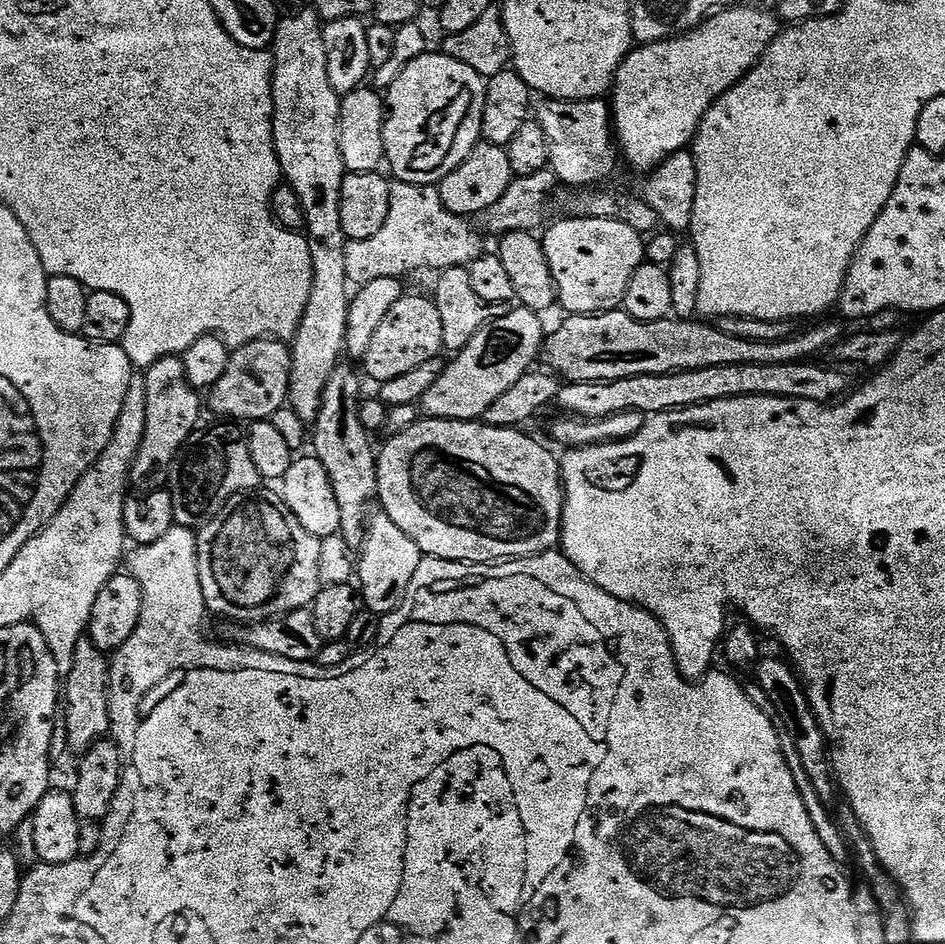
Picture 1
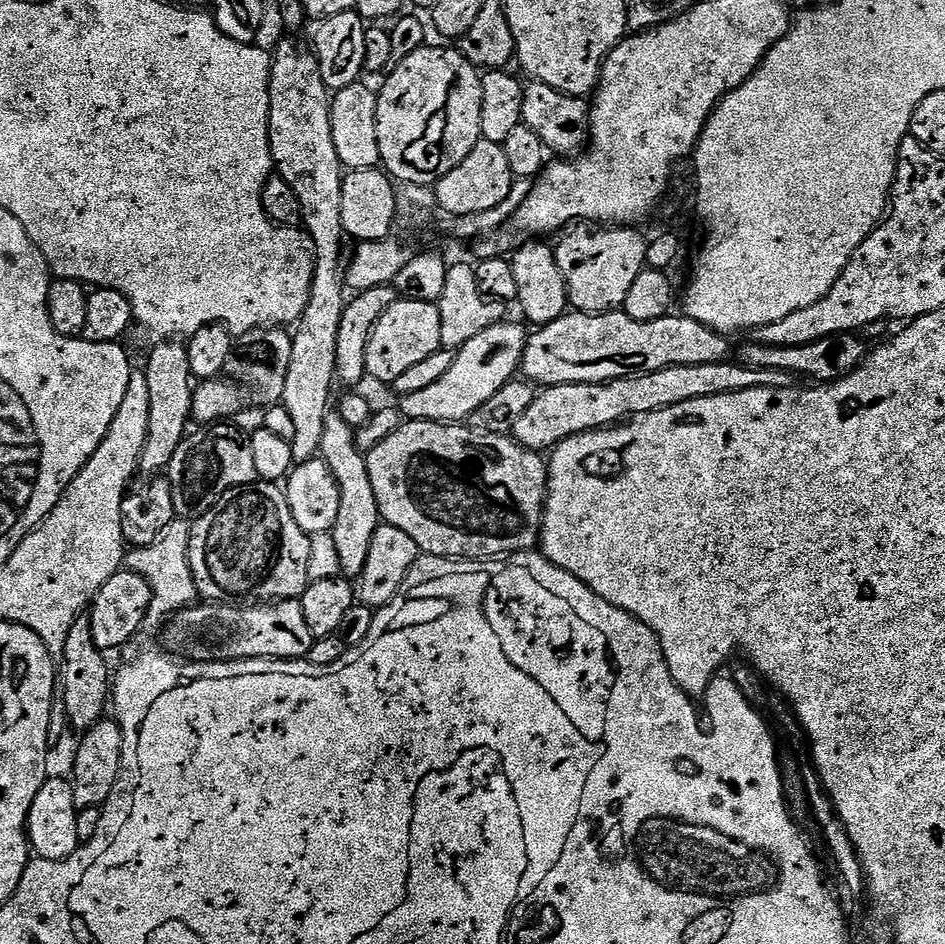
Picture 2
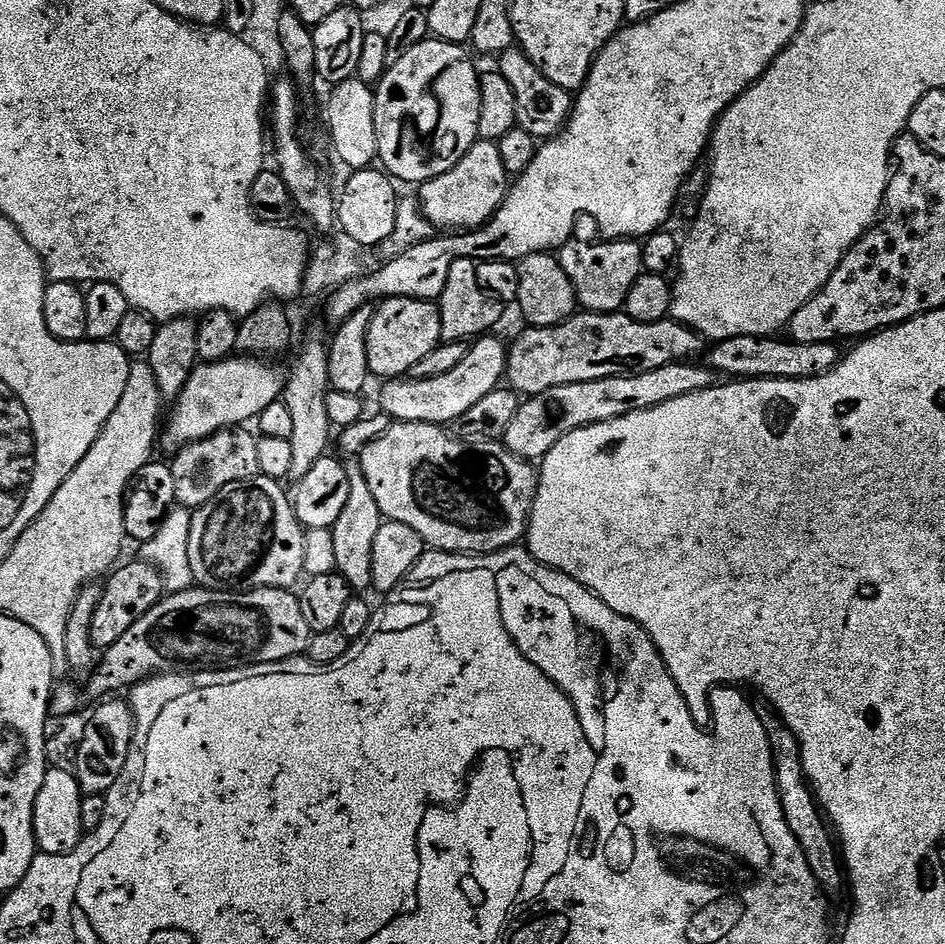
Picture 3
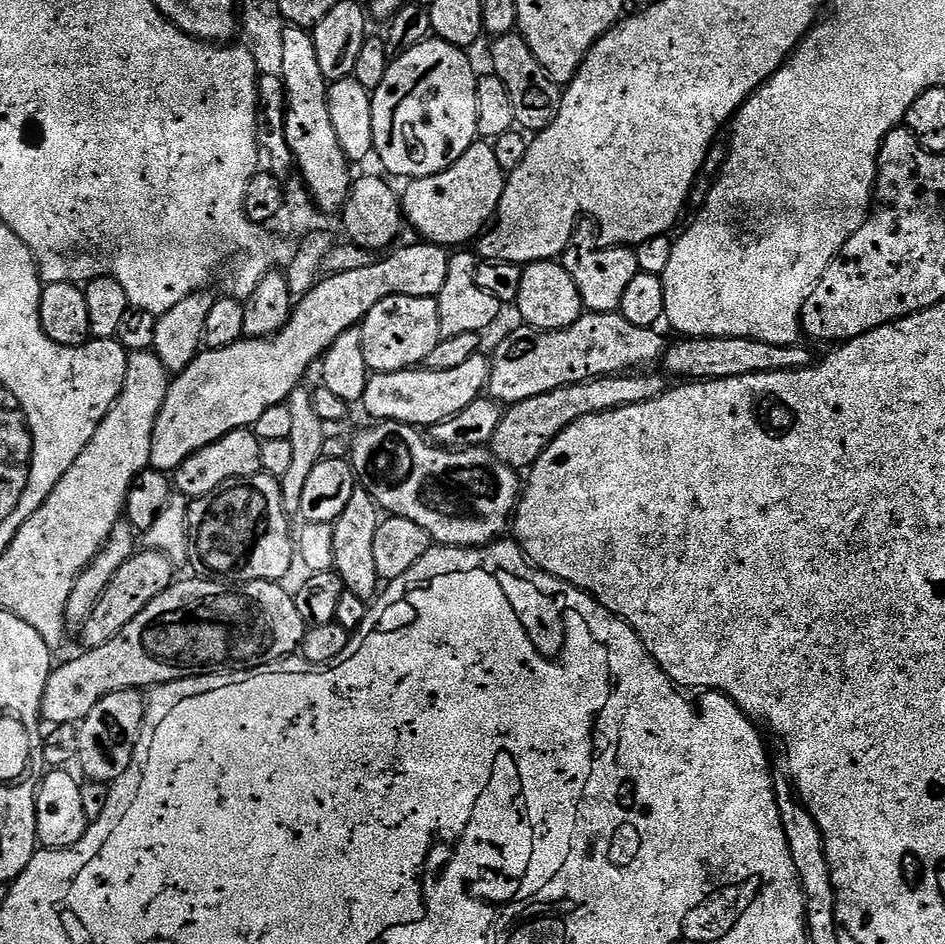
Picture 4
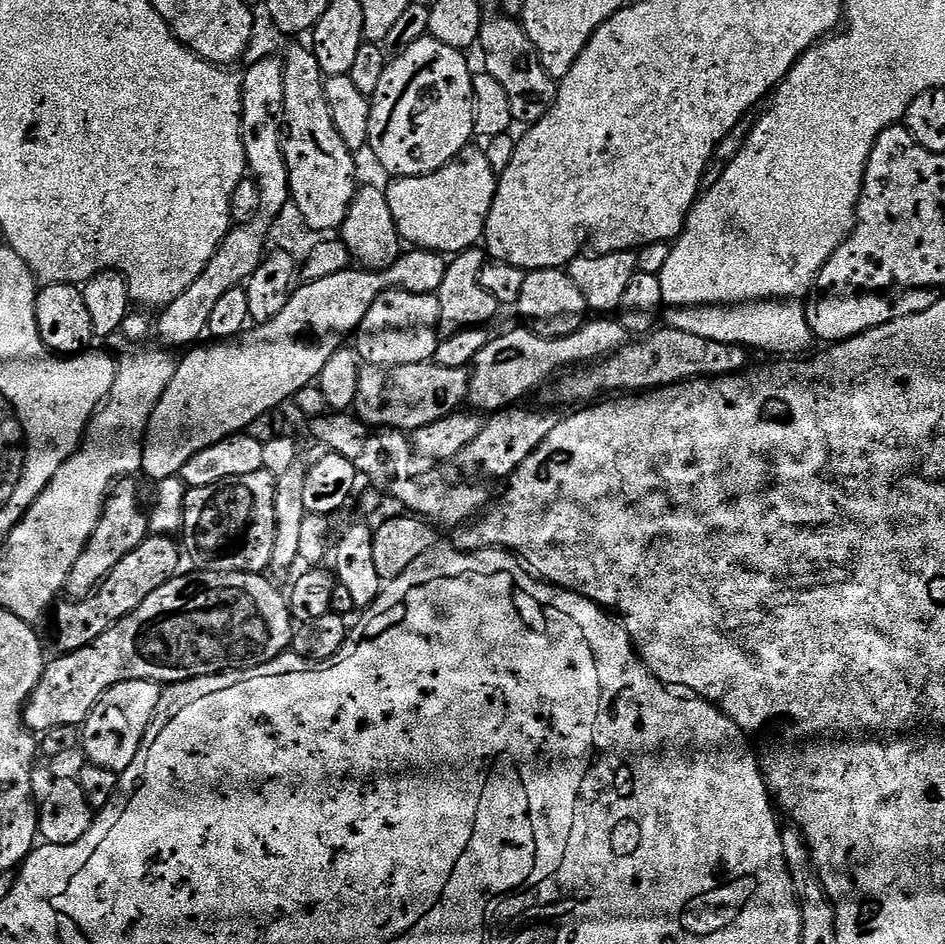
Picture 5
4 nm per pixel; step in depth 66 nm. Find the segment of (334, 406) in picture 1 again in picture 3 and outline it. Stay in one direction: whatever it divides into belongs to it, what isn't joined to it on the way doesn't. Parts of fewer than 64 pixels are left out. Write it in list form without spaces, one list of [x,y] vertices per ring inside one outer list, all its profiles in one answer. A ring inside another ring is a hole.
[[[359,463],[347,465],[350,478],[350,498],[346,498],[346,507],[338,522],[331,528],[334,534],[334,562],[336,571],[346,578],[353,593],[369,591],[374,578],[374,542],[380,536],[382,517],[378,510],[378,502],[374,502],[374,494],[370,494],[370,486],[366,486],[366,478],[362,474]]]

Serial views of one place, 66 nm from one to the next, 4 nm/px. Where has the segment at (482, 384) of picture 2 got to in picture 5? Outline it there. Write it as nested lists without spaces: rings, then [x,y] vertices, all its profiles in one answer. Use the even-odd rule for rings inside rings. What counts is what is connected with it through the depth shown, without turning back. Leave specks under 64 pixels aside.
[[[435,362],[393,368],[364,364],[358,378],[355,415],[366,424],[398,428],[405,434],[411,434],[430,422],[438,422],[465,403],[469,375],[468,368],[447,368]]]

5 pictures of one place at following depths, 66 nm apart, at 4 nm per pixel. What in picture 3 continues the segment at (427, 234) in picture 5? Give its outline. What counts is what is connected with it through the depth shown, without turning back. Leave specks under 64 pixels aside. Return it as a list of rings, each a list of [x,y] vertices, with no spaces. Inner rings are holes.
[[[477,139],[474,146],[446,174],[419,185],[420,210],[436,230],[481,228],[500,209],[510,187],[506,166],[502,166],[499,143]]]

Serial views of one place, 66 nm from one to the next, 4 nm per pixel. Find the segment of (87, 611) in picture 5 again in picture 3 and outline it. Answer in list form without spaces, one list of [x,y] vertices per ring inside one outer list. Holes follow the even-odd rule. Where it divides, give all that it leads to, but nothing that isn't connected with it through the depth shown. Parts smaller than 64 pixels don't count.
[[[139,558],[133,560],[133,564],[121,563],[107,577],[108,585],[103,585],[100,601],[94,610],[94,626],[90,626],[92,645],[97,650],[114,646],[114,642],[118,642],[118,638],[122,638],[122,634],[126,634],[126,630],[130,630],[130,626],[142,618],[142,614],[150,611],[166,595],[164,580],[156,566]]]

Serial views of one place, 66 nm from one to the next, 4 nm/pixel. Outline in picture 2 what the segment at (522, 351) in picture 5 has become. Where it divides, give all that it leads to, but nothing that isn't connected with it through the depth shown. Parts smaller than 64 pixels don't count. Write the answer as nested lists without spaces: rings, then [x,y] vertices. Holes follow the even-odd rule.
[[[572,310],[554,322],[539,325],[529,335],[528,345],[524,348],[522,376],[546,388],[578,382],[601,384],[623,376],[642,376],[645,372],[657,372],[670,366],[722,362],[730,356],[728,340],[725,333],[715,332],[683,314],[669,314],[654,322],[638,322],[623,310]]]

